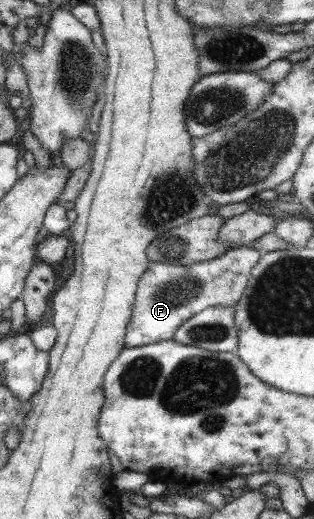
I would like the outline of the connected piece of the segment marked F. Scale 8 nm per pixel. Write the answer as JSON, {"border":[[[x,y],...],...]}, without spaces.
{"border":[[[248,245],[229,248],[224,255],[216,256],[216,259],[199,261],[188,265],[149,261],[146,271],[144,271],[140,281],[137,283],[135,302],[130,322],[128,322],[125,345],[128,347],[140,347],[144,344],[172,340],[174,334],[183,323],[203,309],[210,306],[235,307],[242,295],[244,295],[251,271],[256,267],[261,256],[259,251]]]}

